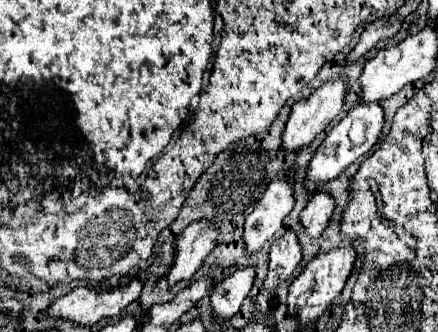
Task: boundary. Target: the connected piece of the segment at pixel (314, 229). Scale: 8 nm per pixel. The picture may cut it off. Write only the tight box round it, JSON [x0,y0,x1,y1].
[300,193,334,237]

